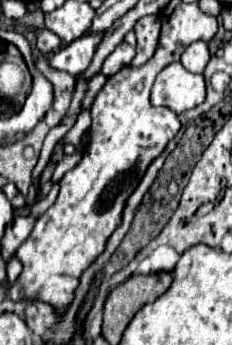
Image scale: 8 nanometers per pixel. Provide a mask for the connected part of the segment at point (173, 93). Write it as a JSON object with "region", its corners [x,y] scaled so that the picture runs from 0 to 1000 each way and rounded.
{"region":[[[780,183],[720,188],[668,229],[651,258],[651,299],[668,310],[728,310],[763,333],[866,304],[884,293],[884,223],[806,206]]]}

